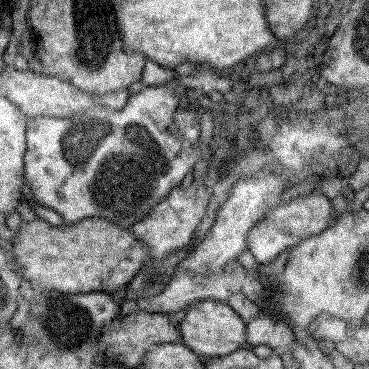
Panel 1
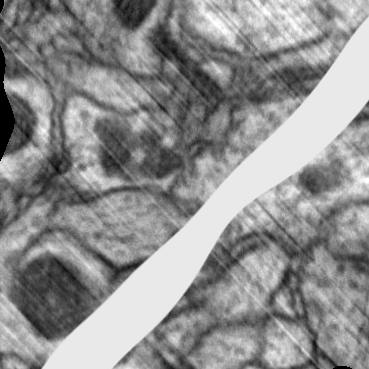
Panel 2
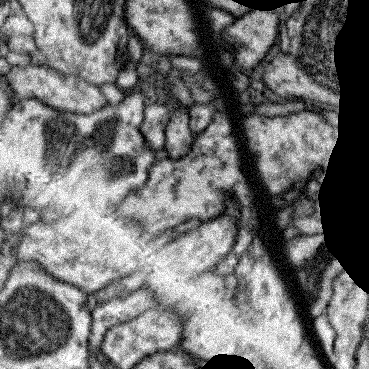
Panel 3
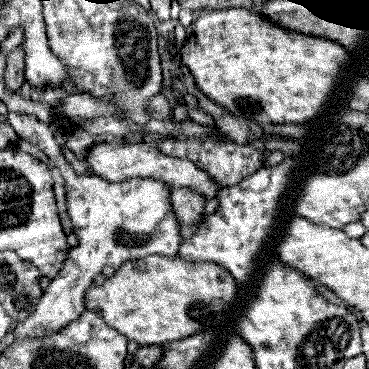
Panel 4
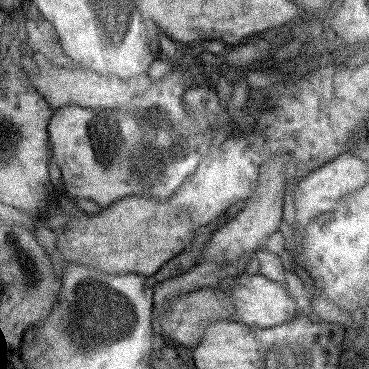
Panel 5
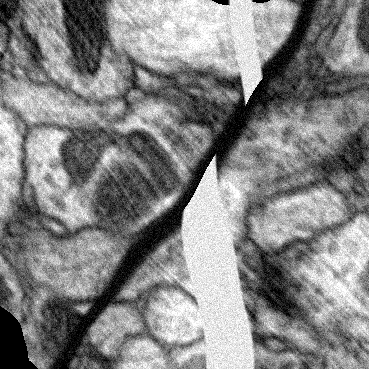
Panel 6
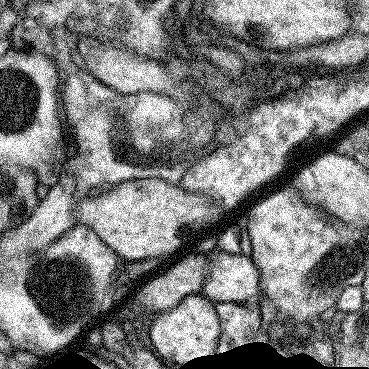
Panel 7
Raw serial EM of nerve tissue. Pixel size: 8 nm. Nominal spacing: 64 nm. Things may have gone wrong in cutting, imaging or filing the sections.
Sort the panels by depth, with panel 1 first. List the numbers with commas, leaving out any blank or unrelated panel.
1, 6, 5, 3, 2, 7, 4

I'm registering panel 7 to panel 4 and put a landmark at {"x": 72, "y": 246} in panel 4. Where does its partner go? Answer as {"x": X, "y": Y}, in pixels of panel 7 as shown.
{"x": 73, "y": 156}

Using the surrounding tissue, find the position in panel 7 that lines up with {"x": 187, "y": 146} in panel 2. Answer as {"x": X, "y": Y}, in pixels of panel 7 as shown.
{"x": 202, "y": 143}

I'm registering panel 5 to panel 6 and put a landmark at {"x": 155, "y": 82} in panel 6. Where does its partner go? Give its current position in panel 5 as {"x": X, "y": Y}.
{"x": 177, "y": 53}

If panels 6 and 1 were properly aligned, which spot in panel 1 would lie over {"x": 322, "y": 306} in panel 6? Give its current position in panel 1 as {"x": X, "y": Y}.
{"x": 302, "y": 311}

